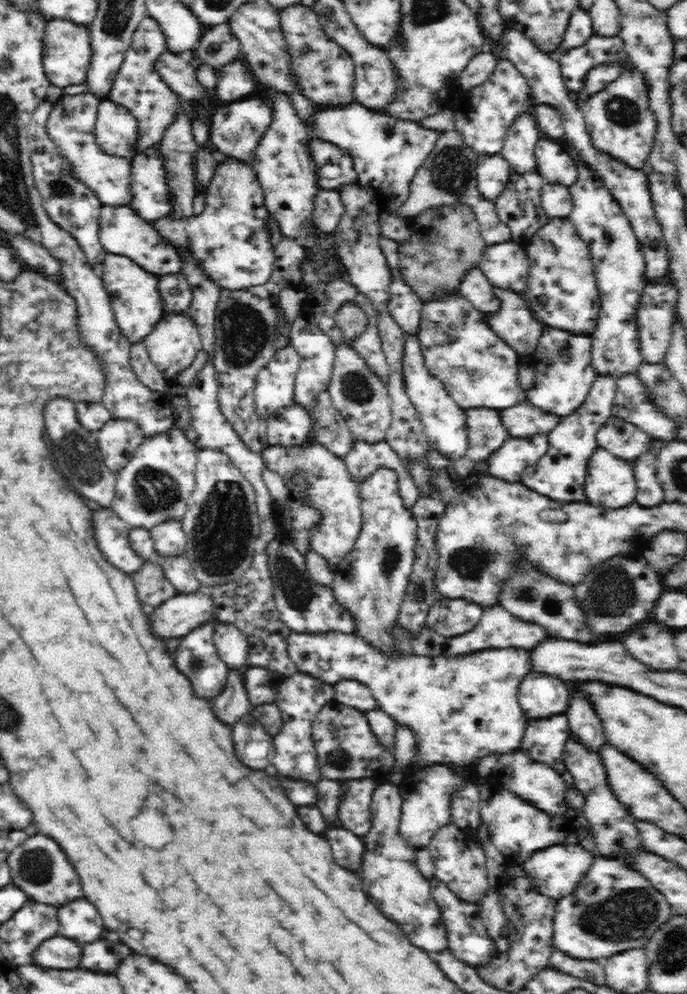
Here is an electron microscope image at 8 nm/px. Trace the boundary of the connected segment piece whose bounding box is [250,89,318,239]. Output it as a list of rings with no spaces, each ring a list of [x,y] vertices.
[[[267,90],[270,103],[273,105],[273,117],[268,130],[256,142],[252,150],[250,163],[254,167],[257,180],[264,193],[264,204],[269,214],[273,214],[286,236],[302,235],[301,225],[304,218],[311,218],[312,196],[318,187],[314,180],[314,163],[306,151],[306,140],[310,137],[306,127],[286,97]]]

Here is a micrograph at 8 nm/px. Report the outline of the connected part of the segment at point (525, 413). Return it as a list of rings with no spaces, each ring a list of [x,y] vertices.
[[[528,400],[508,408],[498,409],[498,413],[505,433],[513,438],[547,435],[560,422],[559,417],[544,412]]]

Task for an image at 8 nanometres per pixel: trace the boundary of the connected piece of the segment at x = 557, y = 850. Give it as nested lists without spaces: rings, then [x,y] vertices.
[[[562,842],[536,851],[532,858],[522,865],[527,874],[534,879],[535,885],[542,894],[559,899],[578,888],[579,882],[586,876],[597,856],[597,853],[586,850],[580,844],[564,844]]]

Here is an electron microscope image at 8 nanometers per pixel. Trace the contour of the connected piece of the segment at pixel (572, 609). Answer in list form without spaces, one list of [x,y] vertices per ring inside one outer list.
[[[524,572],[520,576],[507,580],[499,596],[499,604],[506,610],[526,622],[533,622],[544,627],[550,636],[576,640],[584,644],[600,640],[600,634],[592,632],[578,602],[575,587],[541,576],[541,574],[531,574],[531,572],[528,574]]]

